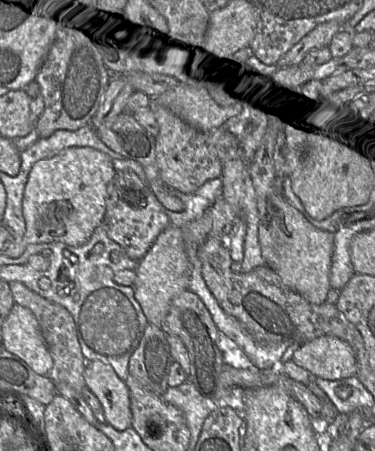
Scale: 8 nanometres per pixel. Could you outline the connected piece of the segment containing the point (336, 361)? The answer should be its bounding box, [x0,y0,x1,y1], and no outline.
[293,336,357,380]

